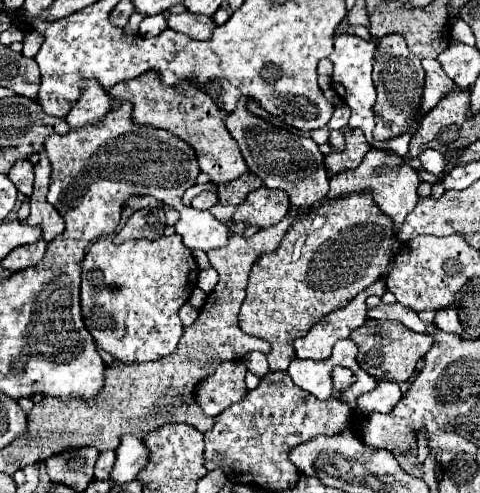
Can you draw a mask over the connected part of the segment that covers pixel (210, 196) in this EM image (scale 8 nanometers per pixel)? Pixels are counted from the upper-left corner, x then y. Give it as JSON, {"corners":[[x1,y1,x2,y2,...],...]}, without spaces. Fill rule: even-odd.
{"corners":[[202,191,200,195,196,195,192,199,192,207,198,209,198,211,206,211,206,209,210,209,216,203,218,203,218,195,214,191]]}

